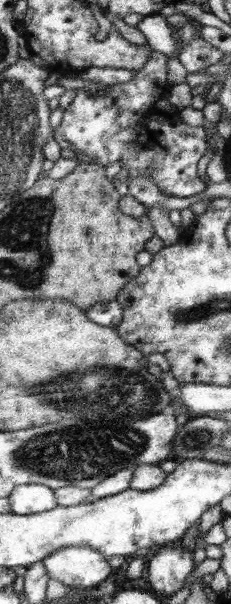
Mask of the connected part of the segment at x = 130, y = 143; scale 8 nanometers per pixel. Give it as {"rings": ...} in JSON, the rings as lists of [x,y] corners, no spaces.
{"rings":[[[155,50],[150,52],[149,62],[141,70],[133,70],[134,79],[123,82],[120,85],[111,85],[110,92],[103,96],[89,96],[82,90],[76,90],[70,106],[64,110],[61,124],[55,130],[55,140],[59,146],[69,148],[74,152],[87,152],[98,159],[93,163],[101,163],[101,166],[109,166],[116,160],[122,162],[129,172],[129,179],[135,176],[145,176],[151,179],[163,192],[169,196],[188,197],[199,194],[206,183],[199,180],[197,174],[197,162],[205,156],[208,150],[205,142],[203,126],[187,126],[179,116],[180,110],[168,101],[172,84],[167,82],[167,54],[161,54]]]}

